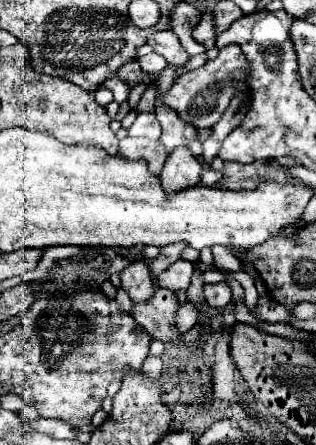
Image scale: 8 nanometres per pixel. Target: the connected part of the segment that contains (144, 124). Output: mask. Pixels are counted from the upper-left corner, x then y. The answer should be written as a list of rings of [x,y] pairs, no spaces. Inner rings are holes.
[[[143,112],[137,116],[133,126],[129,128],[129,136],[147,136],[147,138],[159,138],[161,136],[161,124],[155,118],[155,114]]]

